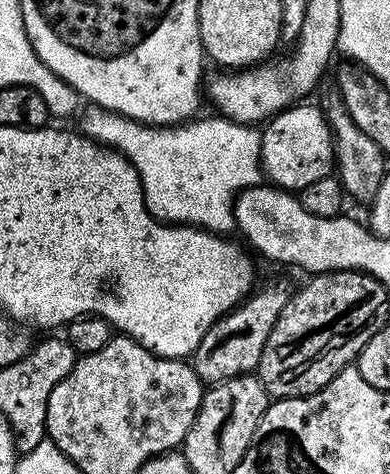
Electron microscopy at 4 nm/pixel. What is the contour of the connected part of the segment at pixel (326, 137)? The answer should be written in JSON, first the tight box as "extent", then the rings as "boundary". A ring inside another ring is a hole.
{"extent":[261,103,335,191],"boundary":[[[296,103],[275,114],[262,130],[261,159],[266,180],[288,191],[304,189],[333,173],[335,147],[329,123],[318,104],[303,104],[307,103]]]}

